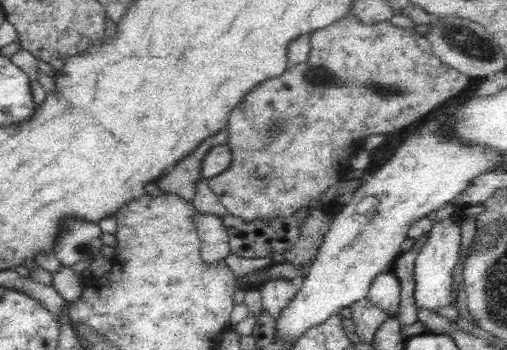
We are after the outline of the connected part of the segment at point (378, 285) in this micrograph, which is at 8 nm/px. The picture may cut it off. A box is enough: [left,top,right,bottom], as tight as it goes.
[367,270,401,317]

